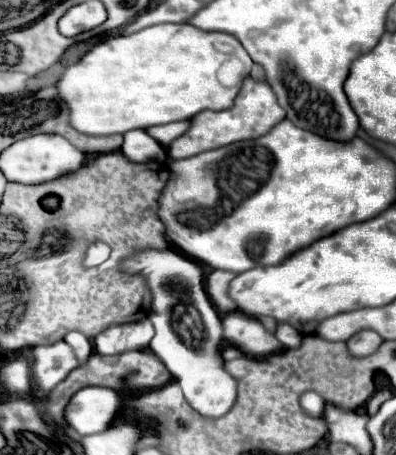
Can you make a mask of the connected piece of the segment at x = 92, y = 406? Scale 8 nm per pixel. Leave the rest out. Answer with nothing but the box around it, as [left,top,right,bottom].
[65,387,121,435]

